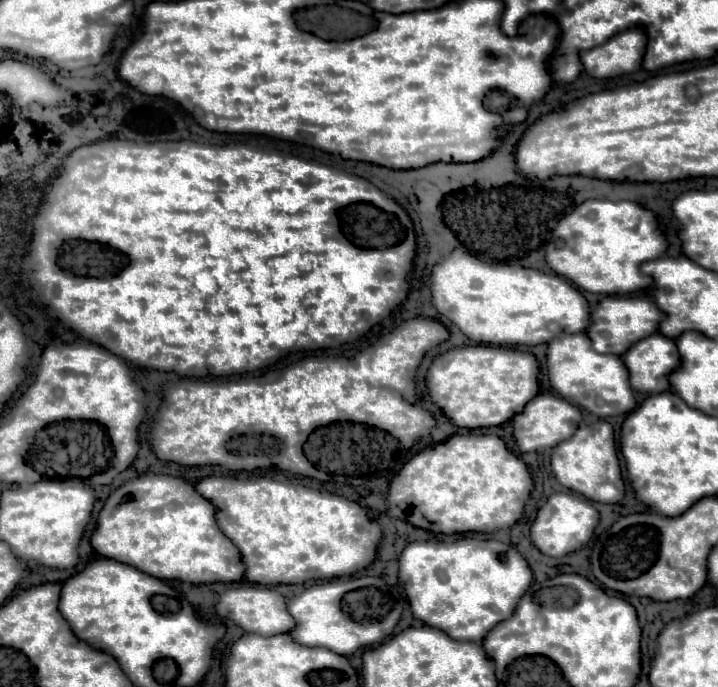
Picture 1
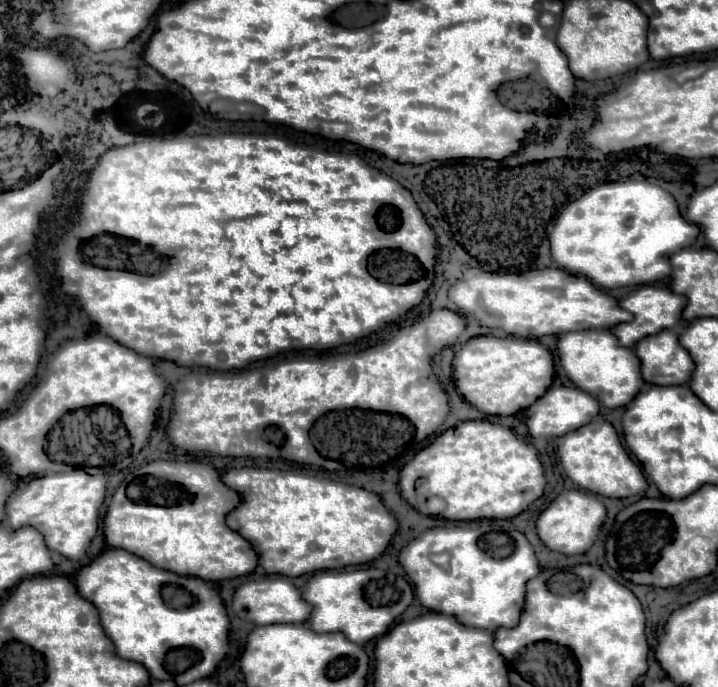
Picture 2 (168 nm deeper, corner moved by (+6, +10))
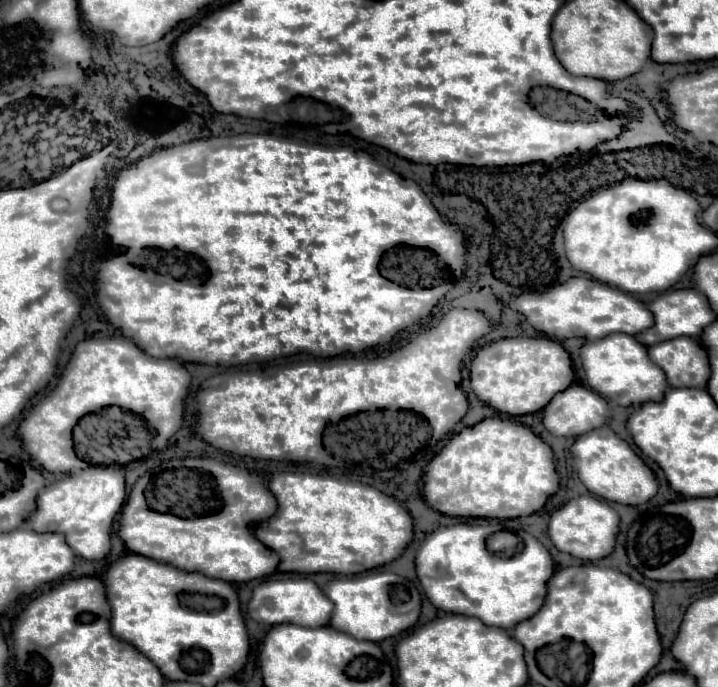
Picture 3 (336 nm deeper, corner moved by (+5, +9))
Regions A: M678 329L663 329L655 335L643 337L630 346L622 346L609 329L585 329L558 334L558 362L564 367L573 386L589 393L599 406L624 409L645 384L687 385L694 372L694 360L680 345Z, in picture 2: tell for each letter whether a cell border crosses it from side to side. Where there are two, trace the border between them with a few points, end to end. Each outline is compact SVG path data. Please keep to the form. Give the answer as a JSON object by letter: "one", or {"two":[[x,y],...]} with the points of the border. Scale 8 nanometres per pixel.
{"A":{"two":[[633,348],[632,350],[640,362],[640,373],[645,383]]}}

